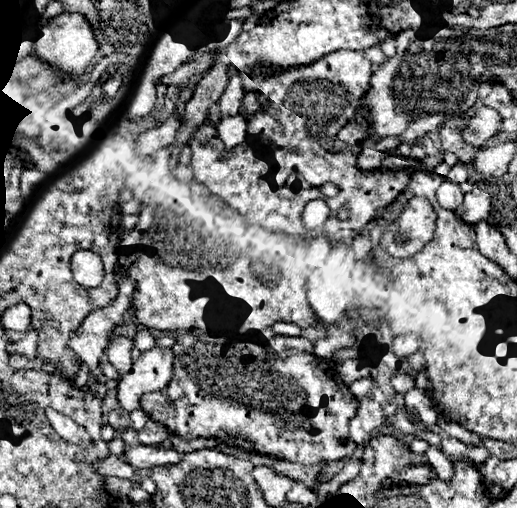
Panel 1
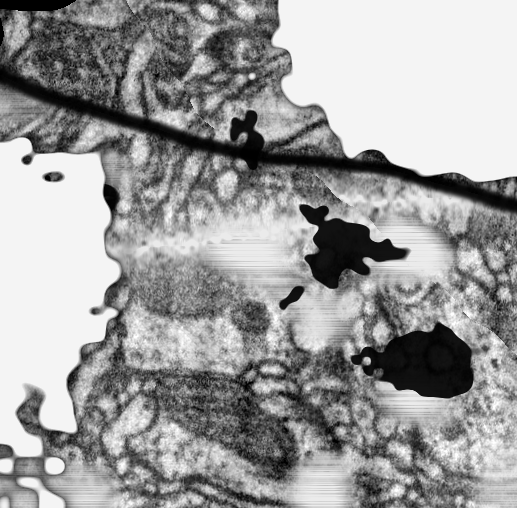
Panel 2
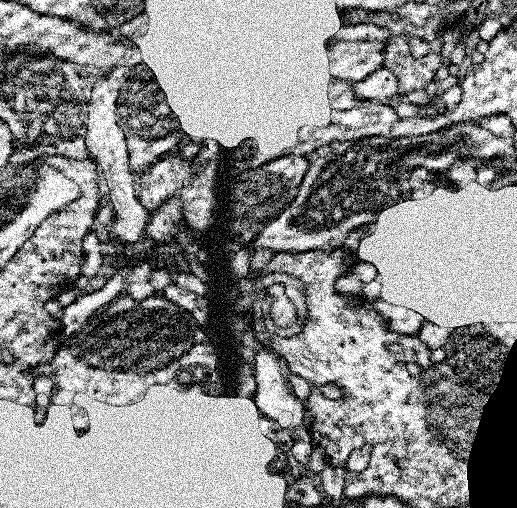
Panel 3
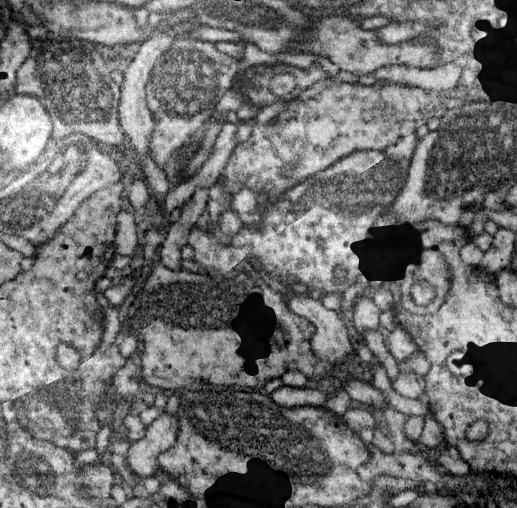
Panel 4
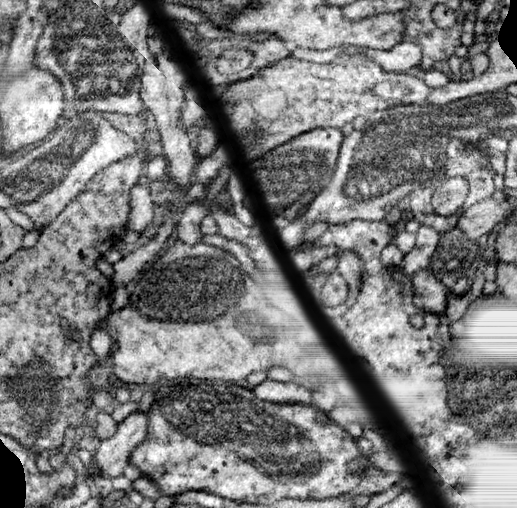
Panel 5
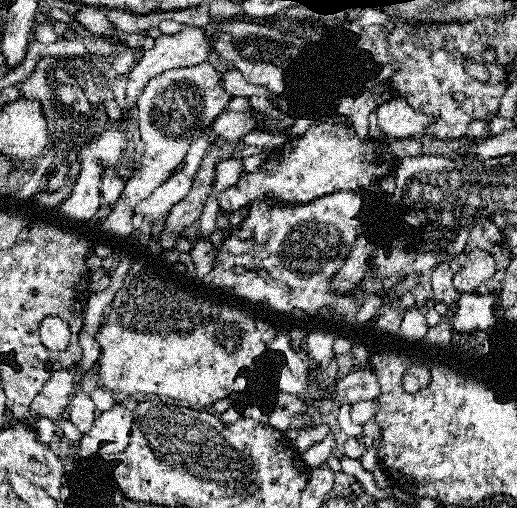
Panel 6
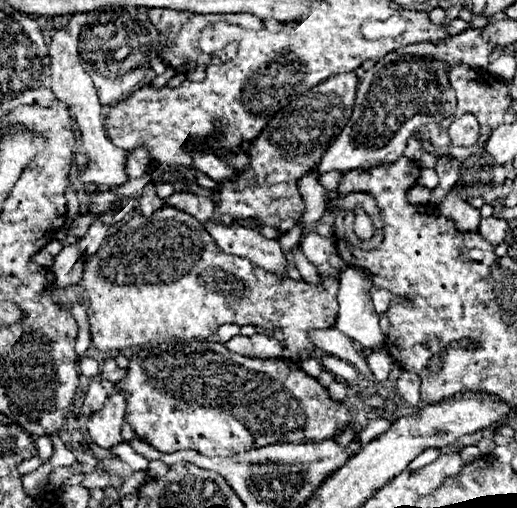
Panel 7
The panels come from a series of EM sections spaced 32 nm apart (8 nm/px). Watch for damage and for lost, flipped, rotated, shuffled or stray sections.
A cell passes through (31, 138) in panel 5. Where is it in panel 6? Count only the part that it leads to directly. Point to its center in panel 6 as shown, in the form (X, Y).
(19, 129)

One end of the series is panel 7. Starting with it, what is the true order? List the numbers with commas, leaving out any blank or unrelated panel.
7, 3, 5, 4, 2, 1, 6

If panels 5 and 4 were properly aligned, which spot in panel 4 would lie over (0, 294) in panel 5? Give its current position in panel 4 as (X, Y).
(0, 320)

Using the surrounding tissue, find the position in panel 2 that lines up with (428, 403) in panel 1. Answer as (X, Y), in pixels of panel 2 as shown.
(409, 445)

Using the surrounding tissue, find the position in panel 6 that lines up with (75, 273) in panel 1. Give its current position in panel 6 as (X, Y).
(43, 338)

